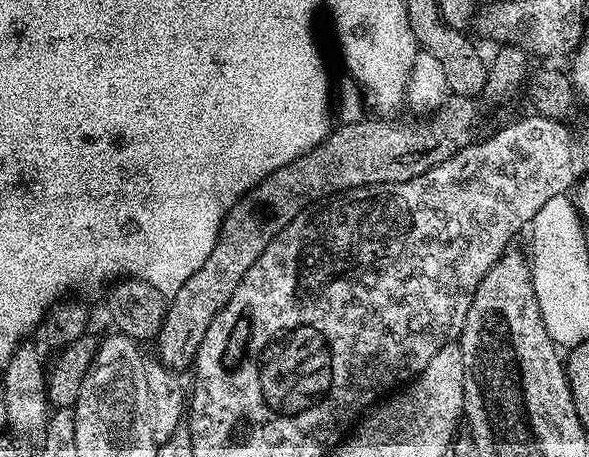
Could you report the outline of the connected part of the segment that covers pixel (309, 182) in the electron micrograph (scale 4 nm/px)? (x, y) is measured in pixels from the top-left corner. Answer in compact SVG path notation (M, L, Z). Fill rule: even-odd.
M451 94L432 118L421 118L421 121L401 122L399 118L380 118L377 116L364 118L357 123L341 124L334 127L323 142L312 148L307 154L300 156L295 162L275 170L267 178L263 179L247 195L243 196L239 203L224 216L220 232L216 236L215 246L207 261L190 278L187 278L183 286L173 293L168 301L166 316L163 318L162 328L155 337L157 344L156 359L170 370L182 370L194 363L197 351L201 345L201 339L207 334L211 322L227 306L231 295L235 294L239 282L247 274L247 270L258 260L259 255L272 242L274 237L286 228L294 218L305 208L314 203L321 203L322 200L336 196L341 192L348 192L351 189L365 188L367 185L398 184L399 182L410 181L425 173L433 165L441 164L449 157L453 157L459 149L476 143L479 133L479 108L480 103L470 96Z

